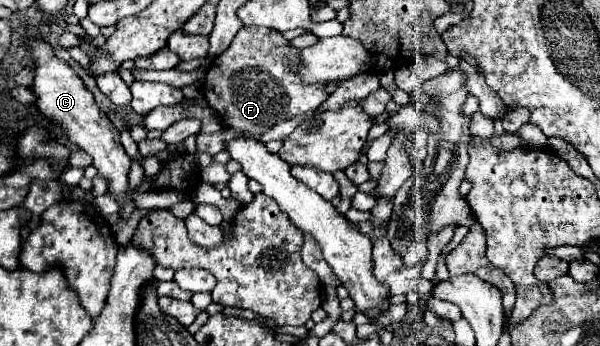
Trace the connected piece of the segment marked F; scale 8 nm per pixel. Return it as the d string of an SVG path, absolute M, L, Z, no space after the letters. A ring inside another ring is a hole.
M256 25L242 27L236 33L232 45L218 59L214 59L212 65L208 67L208 75L204 81L204 97L208 105L222 117L222 121L228 127L234 127L250 137L262 135L278 121L290 119L294 115L306 115L308 111L316 111L328 97L326 83L304 83L298 77L298 67L300 67L298 53L300 49L292 47L290 41L286 41L282 33L274 29L256 27Z

